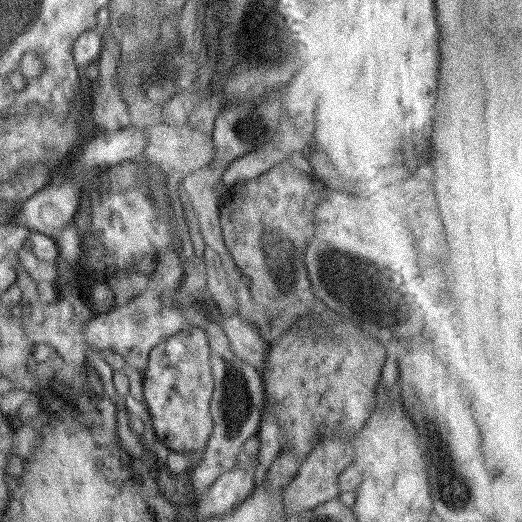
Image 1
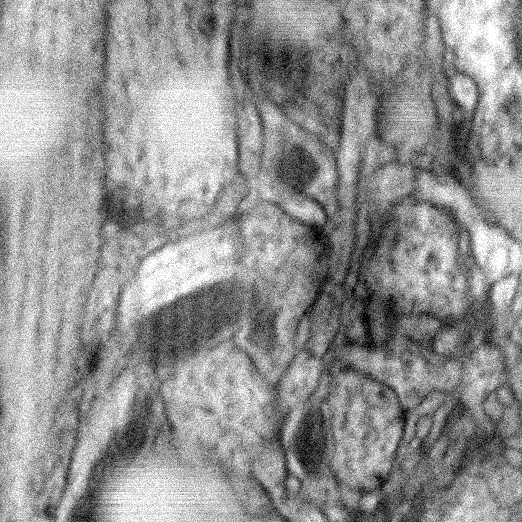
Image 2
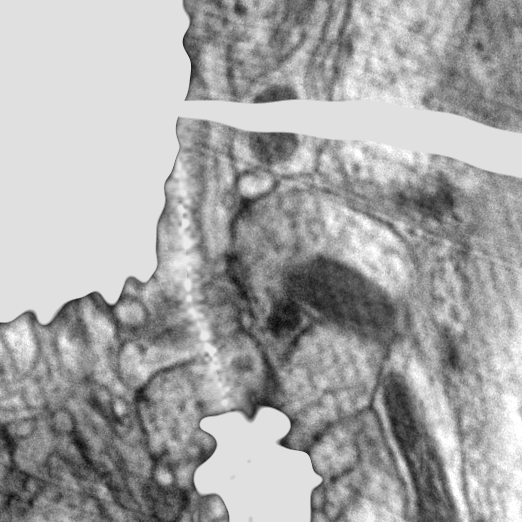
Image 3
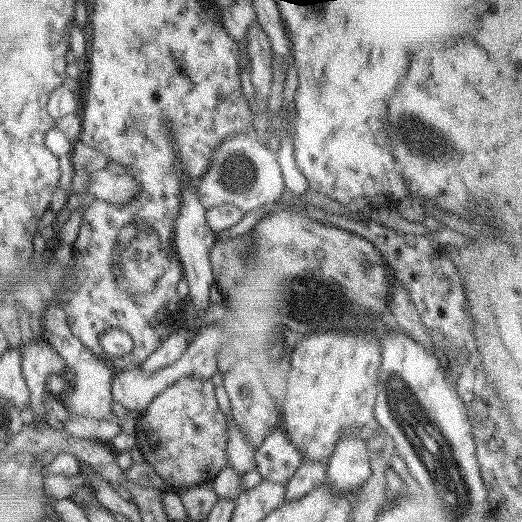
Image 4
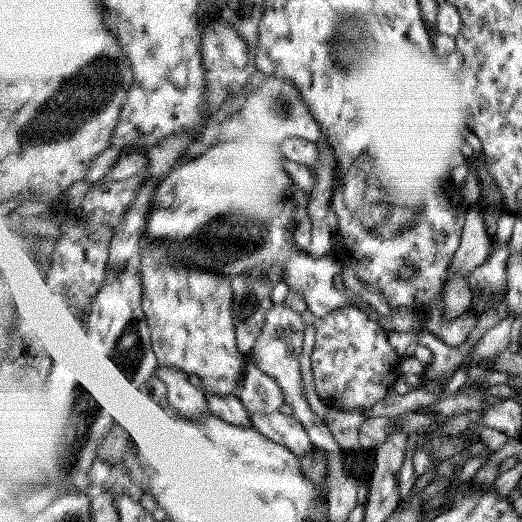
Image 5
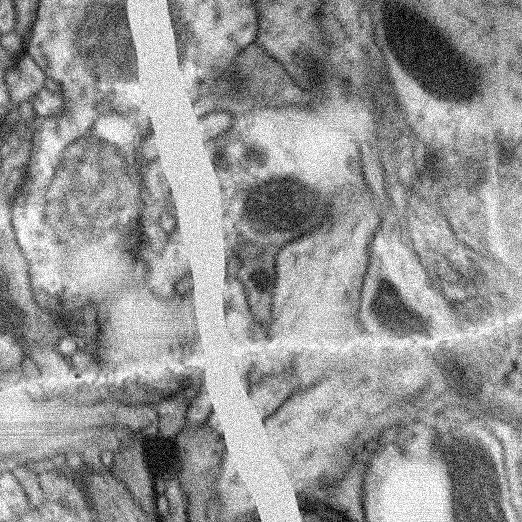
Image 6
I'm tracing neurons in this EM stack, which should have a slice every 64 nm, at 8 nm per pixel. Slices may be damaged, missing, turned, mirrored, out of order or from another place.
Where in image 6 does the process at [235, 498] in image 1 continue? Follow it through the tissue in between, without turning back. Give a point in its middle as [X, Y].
[262, 399]

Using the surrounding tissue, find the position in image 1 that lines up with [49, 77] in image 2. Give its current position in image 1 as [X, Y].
[490, 22]

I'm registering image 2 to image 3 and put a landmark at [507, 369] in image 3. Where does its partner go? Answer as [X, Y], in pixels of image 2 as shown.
[35, 369]

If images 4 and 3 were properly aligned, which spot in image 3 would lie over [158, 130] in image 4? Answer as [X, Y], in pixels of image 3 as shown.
[208, 66]

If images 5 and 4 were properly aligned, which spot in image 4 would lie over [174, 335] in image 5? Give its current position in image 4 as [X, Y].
[352, 384]

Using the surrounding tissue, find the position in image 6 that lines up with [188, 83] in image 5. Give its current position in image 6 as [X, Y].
[331, 43]

